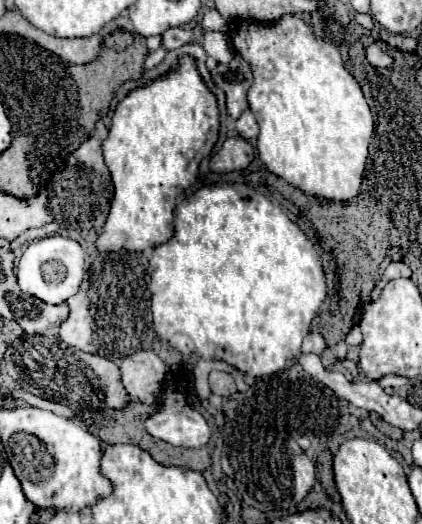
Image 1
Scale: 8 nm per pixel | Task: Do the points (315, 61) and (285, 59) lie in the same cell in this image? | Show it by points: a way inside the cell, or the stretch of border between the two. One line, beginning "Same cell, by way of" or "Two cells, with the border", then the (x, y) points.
Same cell, by way of (304, 51)

